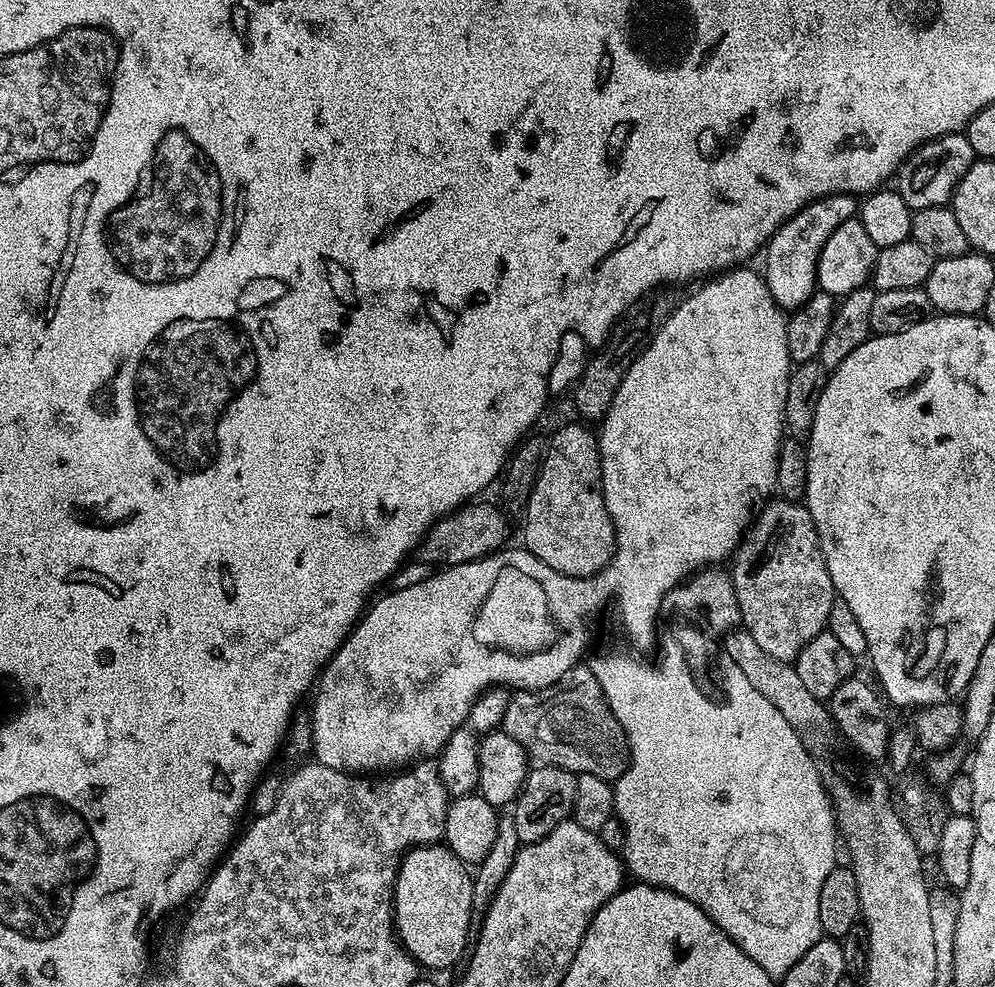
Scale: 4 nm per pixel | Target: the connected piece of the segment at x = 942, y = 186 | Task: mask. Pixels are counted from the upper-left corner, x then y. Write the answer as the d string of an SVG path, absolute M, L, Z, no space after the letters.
M951 132L945 136L939 136L921 144L904 159L894 176L895 191L899 192L906 206L913 210L945 206L951 201L958 182L962 182L966 170L970 170L970 166L976 163L977 159L967 135Z

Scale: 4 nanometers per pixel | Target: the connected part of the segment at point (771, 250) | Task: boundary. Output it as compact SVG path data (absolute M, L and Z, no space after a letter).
M839 192L836 196L824 196L821 200L810 202L802 210L798 210L778 231L774 233L768 240L766 245L766 253L768 257L764 260L764 268L762 267L762 275L766 286L770 290L770 294L774 298L774 302L779 304L781 309L795 310L801 308L806 301L812 297L812 293L817 291L816 267L818 266L818 258L822 252L822 246L826 246L826 238L830 238L830 234L834 234L834 230L838 230L838 226L842 226L842 222L853 219L858 212L858 200L855 195L847 192Z

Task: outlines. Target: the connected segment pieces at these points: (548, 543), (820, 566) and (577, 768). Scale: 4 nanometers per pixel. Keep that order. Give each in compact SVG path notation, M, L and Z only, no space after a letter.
M587 423L564 424L547 441L544 461L525 510L523 547L550 570L567 576L595 576L616 552L616 527L604 501L600 441Z
M783 498L769 499L748 525L744 539L731 557L730 571L734 594L738 594L743 631L748 632L750 638L754 638L754 642L766 650L766 654L794 662L802 646L806 646L810 638L827 629L830 606L838 597L830 582L830 570L826 570L826 558L820 549L816 523L803 503Z
M588 666L571 668L561 680L545 688L517 691L510 706L506 706L502 731L521 744L529 757L541 765L553 764L555 768L564 768L573 774L598 774L598 778L609 782L614 782L628 769L628 739L602 694L598 678Z

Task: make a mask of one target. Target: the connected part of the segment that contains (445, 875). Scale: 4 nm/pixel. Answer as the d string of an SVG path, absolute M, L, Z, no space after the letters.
M440 842L409 848L400 859L396 885L392 891L396 939L415 958L421 969L448 968L459 962L460 955L461 960L465 955L474 928L472 878L469 865Z

